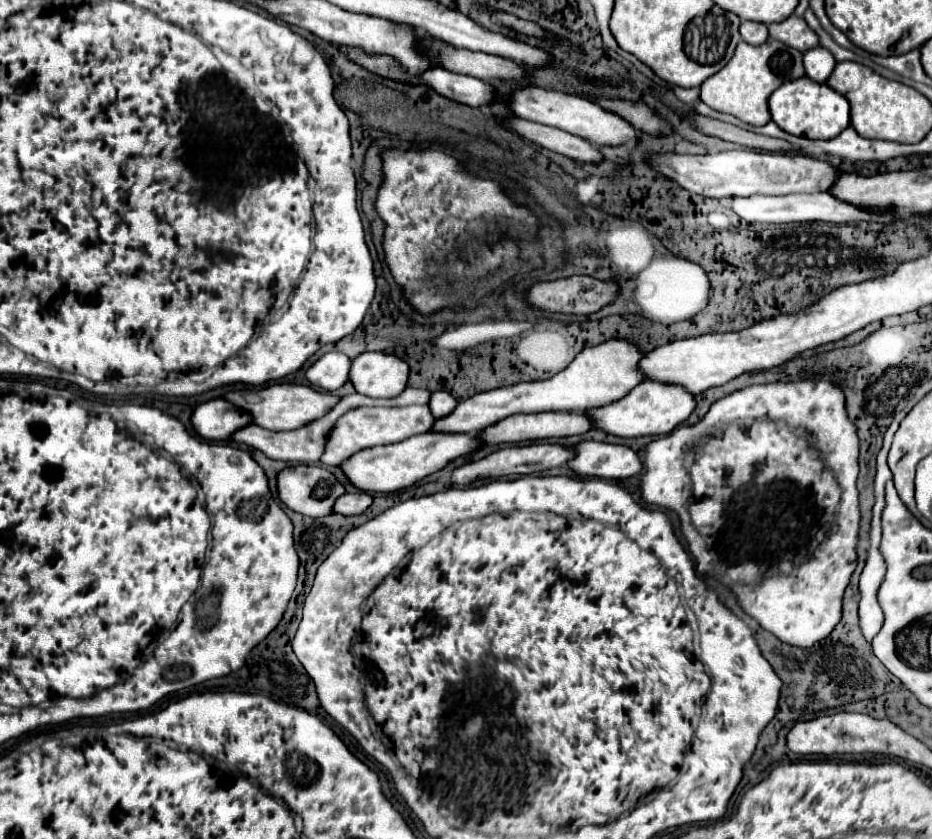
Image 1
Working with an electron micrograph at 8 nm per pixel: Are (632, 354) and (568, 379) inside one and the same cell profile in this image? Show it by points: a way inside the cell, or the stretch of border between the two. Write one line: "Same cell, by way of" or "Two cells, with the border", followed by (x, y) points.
Same cell, by way of (601, 366)

